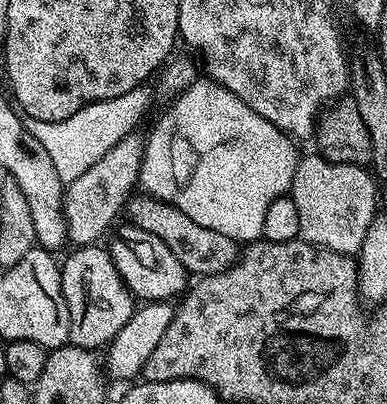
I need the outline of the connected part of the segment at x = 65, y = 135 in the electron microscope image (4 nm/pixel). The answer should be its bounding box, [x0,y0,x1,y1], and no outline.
[28,85,149,185]

